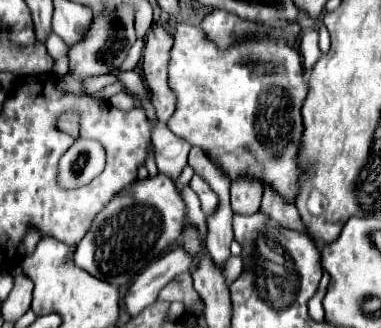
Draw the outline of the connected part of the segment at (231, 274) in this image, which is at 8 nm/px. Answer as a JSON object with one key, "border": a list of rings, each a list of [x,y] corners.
{"border":[[[228,257],[226,261],[224,261],[224,269],[222,269],[222,273],[224,273],[224,277],[226,277],[226,283],[230,285],[232,281],[236,281],[238,279],[238,275],[242,273],[242,259],[240,257]]]}

